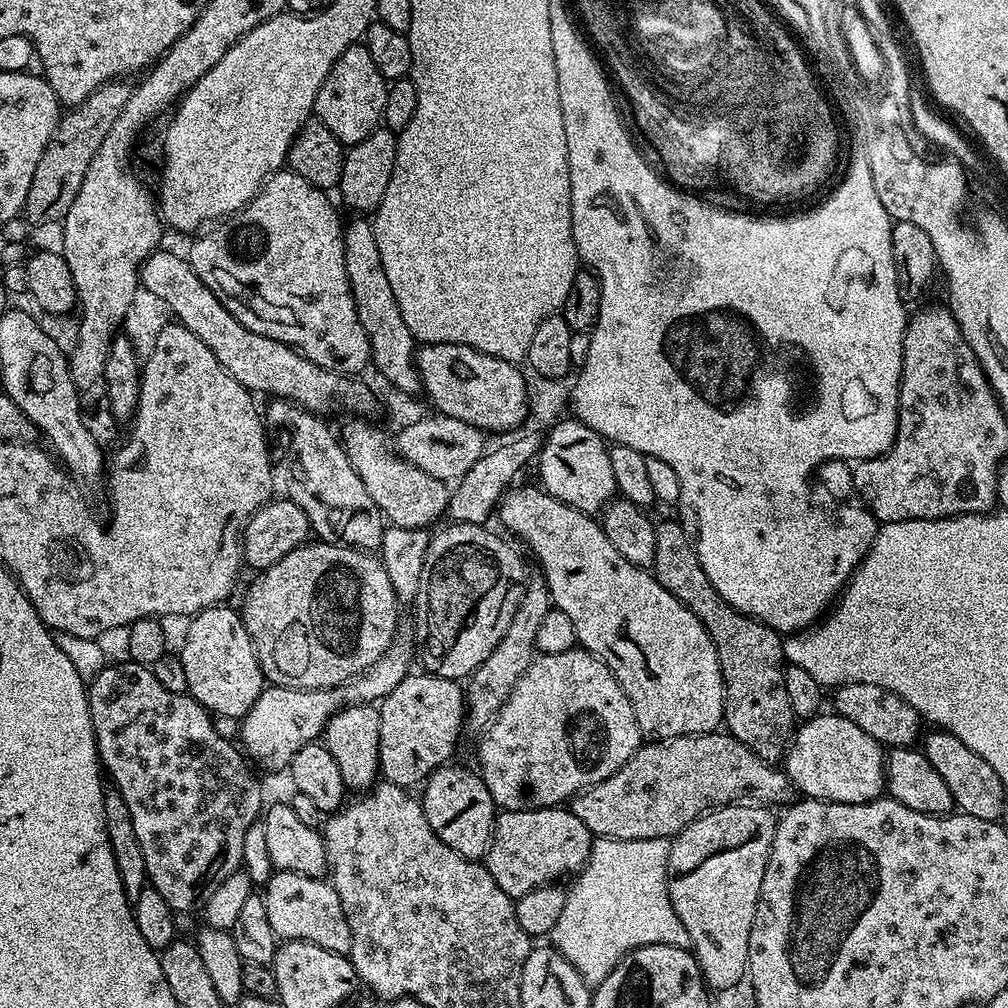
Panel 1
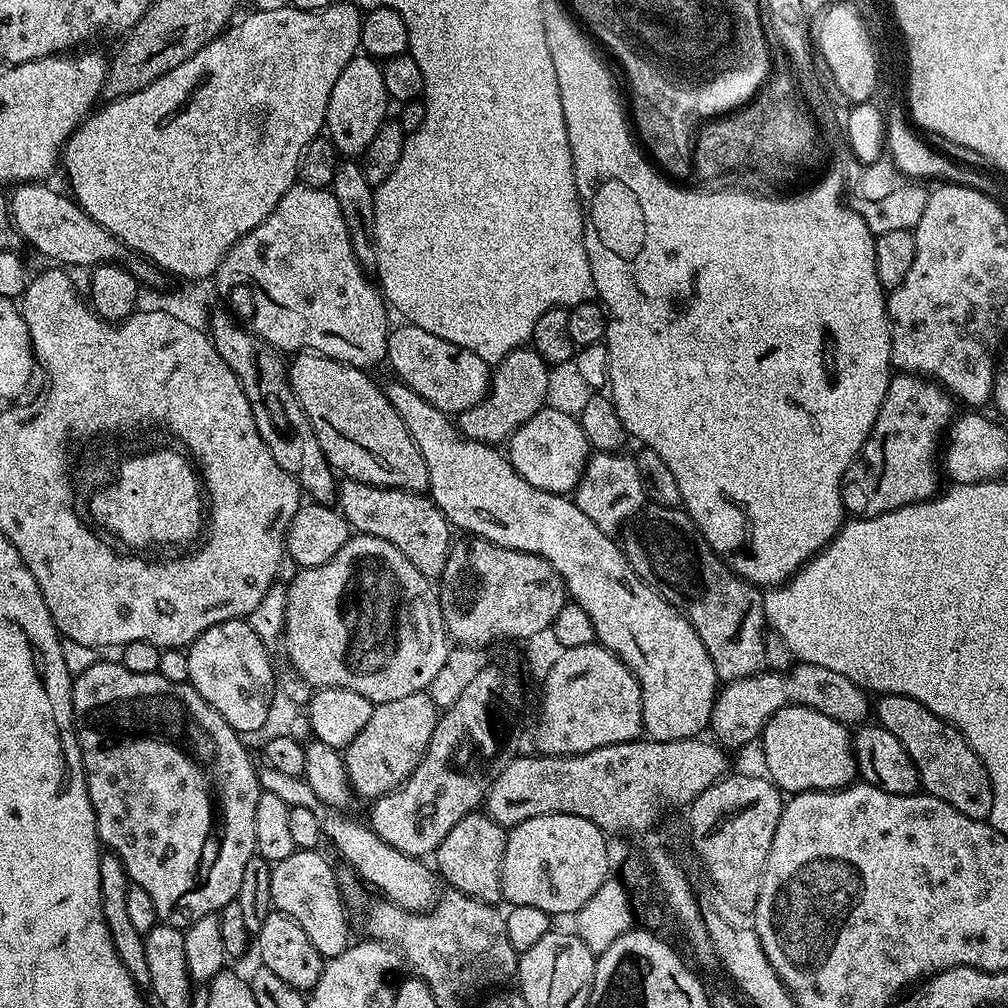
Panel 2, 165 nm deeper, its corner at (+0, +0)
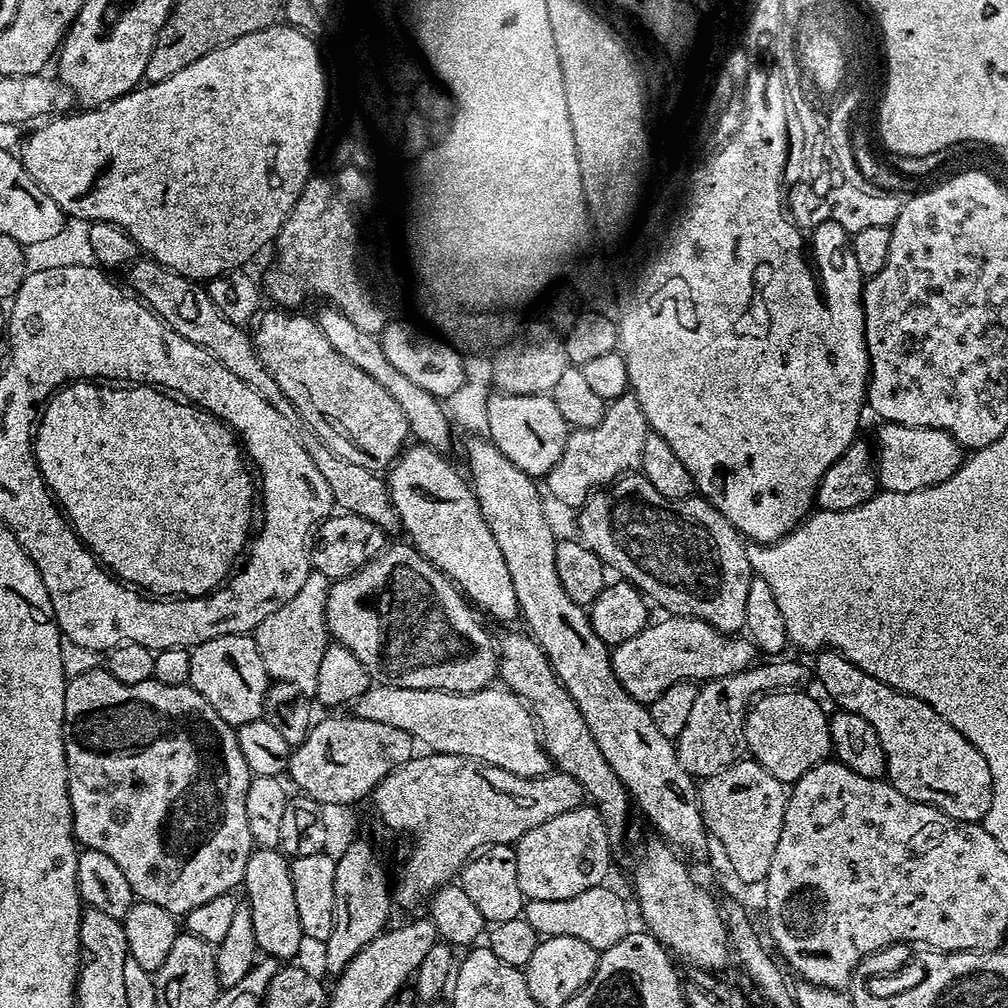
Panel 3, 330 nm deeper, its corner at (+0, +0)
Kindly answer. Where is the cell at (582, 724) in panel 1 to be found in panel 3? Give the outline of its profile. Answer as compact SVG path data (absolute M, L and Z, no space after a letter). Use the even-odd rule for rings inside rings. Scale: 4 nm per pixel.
M665 615L663 619L658 621L657 624L655 622L649 623L636 637L613 647L610 652L610 668L617 681L622 685L623 691L627 695L633 696L642 705L650 706L671 684L681 683L680 651L683 648L684 672L688 675L685 677L692 682L717 680L735 672L744 672L757 663L758 649L752 640L745 638L743 635L719 632L717 628L710 626L705 620L699 620L696 616Z

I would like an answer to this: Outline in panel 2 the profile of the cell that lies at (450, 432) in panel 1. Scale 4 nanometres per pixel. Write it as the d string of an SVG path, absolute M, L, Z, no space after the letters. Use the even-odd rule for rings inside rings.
M530 346L515 348L495 365L489 379L489 393L476 406L459 413L457 429L469 440L481 441L493 446L507 441L546 402L549 365Z

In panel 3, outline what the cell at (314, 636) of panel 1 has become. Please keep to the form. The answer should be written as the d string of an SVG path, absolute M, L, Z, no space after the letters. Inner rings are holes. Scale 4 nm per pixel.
M404 544L385 547L354 574L331 581L325 600L329 637L346 646L362 662L369 677L381 684L443 692L477 692L489 687L498 676L497 645L488 637L486 629L476 632L480 624L477 613L455 584L444 573L437 572L415 548Z

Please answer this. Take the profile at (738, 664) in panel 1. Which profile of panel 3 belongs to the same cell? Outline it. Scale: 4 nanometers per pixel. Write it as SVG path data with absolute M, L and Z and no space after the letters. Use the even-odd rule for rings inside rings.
M643 474L621 476L611 486L597 490L579 509L580 534L583 545L629 583L638 586L640 592L653 605L657 604L670 616L696 616L714 626L719 632L736 634L747 622L746 604L751 580L754 577L748 561L748 548L736 527L703 496L693 494L686 500L660 500L651 504L648 500L627 500L624 496L656 496L654 486ZM636 511L640 516L628 516ZM744 543L744 544L743 544ZM612 567L612 568L611 568Z

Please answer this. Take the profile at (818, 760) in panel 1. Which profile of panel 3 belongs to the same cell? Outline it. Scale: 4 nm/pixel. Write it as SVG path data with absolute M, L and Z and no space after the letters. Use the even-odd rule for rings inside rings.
M781 690L779 692L769 692L757 699L755 703L747 709L746 719L742 724L742 740L750 751L751 759L756 760L774 778L778 778L781 784L791 785L806 770L810 770L815 764L823 764L829 759L832 752L832 735L828 729L829 713L824 713L824 708L812 696L807 696L804 690Z

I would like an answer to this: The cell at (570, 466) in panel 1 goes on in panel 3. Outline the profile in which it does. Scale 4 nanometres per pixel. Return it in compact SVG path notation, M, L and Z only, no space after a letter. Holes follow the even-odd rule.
M492 394L489 398L489 437L498 450L502 450L502 454L506 454L506 458L528 476L547 477L551 468L562 458L569 435L566 418L562 418L558 406L554 406L551 395Z

